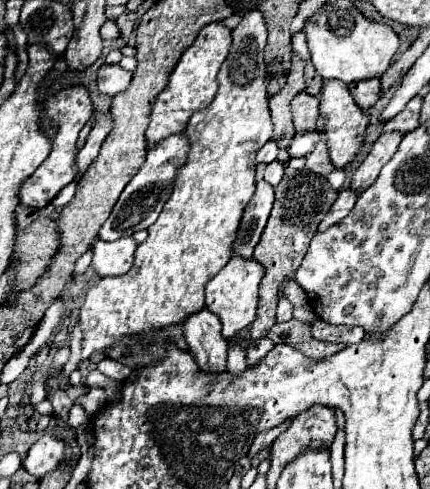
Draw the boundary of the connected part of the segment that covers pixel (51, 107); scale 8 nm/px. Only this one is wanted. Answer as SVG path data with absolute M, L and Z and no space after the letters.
M73 85L63 89L59 95L51 97L45 103L45 111L49 115L49 119L59 127L55 141L53 141L53 151L49 153L49 157L43 161L43 165L23 183L21 187L21 203L35 207L35 209L43 209L47 203L51 203L55 199L55 195L75 179L77 175L77 165L73 165L75 157L77 157L77 137L79 131L83 129L83 125L89 121L91 113L93 113L93 103L89 97L89 91L81 85Z

